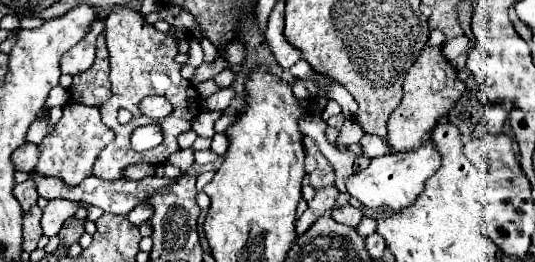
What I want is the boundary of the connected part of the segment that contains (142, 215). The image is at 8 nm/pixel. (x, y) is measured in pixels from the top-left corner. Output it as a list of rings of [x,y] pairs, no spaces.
[[[136,206],[134,210],[128,212],[128,220],[130,220],[130,224],[134,224],[134,226],[140,226],[146,218],[150,218],[150,210],[146,210],[144,206]]]

